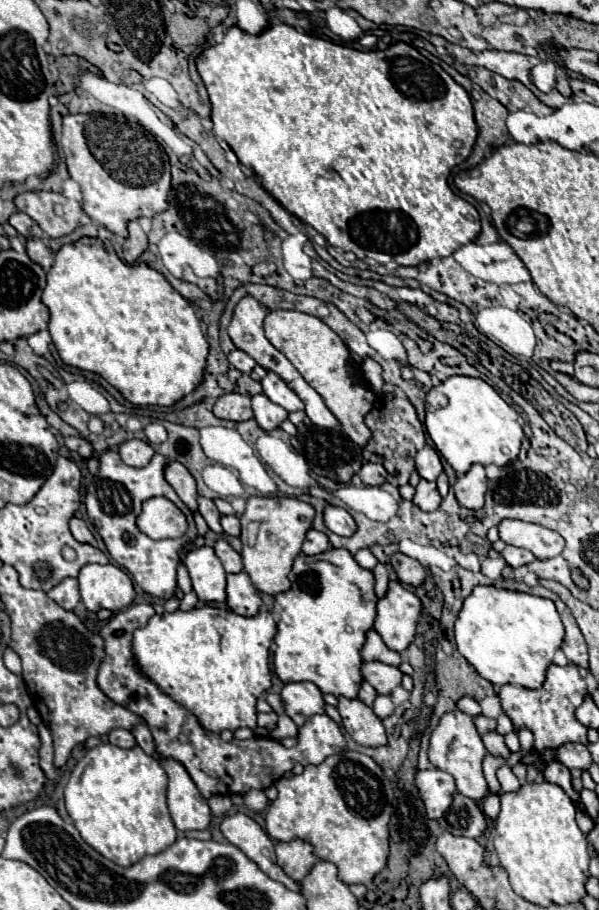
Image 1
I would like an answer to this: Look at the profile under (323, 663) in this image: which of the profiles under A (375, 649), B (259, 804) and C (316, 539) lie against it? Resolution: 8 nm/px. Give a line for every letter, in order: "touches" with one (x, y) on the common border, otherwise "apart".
A: touches (363, 644)
B: apart
C: touches (317, 554)

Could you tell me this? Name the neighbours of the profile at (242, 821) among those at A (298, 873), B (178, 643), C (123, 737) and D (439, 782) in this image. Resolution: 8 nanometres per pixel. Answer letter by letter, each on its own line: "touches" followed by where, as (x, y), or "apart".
A: touches (281, 867)
B: apart
C: apart
D: apart

